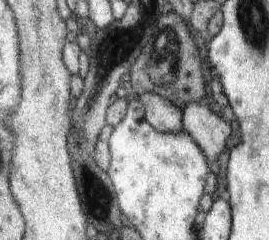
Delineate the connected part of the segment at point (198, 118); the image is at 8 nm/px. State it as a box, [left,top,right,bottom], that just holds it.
[181,100,232,162]

